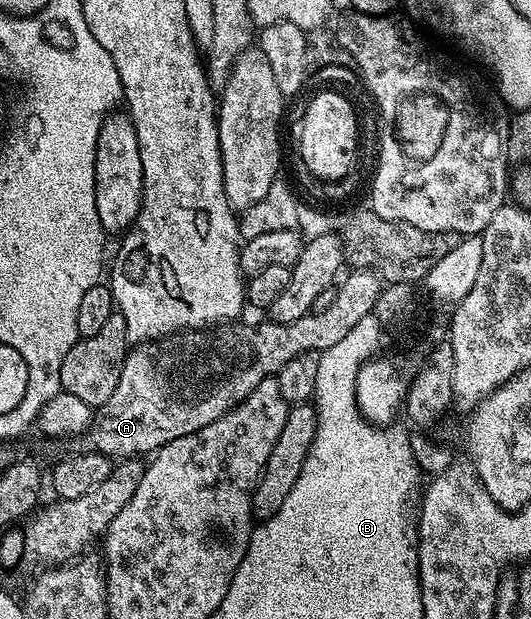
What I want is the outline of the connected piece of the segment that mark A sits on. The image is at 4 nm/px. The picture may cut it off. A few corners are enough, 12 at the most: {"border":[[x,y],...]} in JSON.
{"border":[[369,270],[291,323],[134,349],[80,449],[152,455],[376,311]]}

